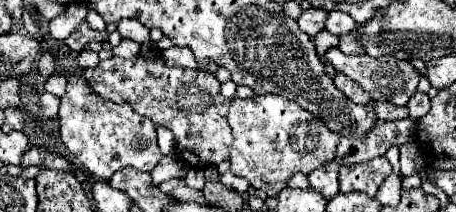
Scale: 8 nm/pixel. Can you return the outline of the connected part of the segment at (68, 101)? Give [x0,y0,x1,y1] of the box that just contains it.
[59,75,163,181]

